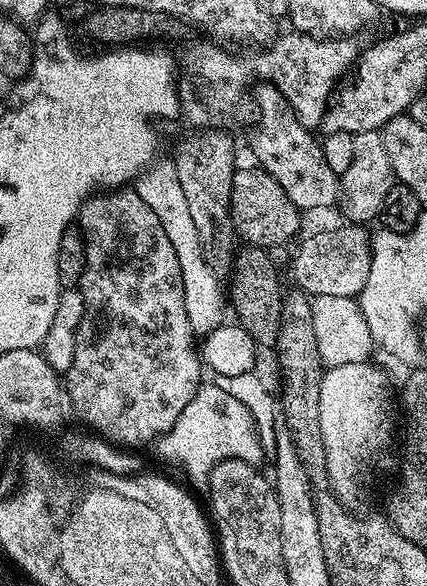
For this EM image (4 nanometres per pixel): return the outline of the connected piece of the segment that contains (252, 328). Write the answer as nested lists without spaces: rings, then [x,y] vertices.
[[[245,246],[236,253],[233,261],[233,289],[228,290],[227,296],[231,301],[231,308],[237,311],[236,323],[241,325],[254,340],[258,349],[272,349],[279,338],[279,326],[281,325],[281,301],[283,299],[283,287],[277,277],[277,268],[268,251],[264,248]]]

